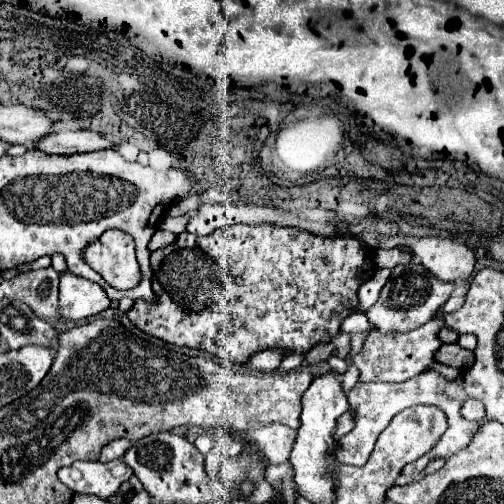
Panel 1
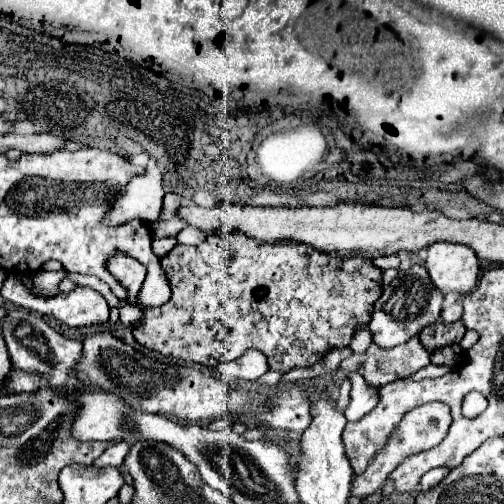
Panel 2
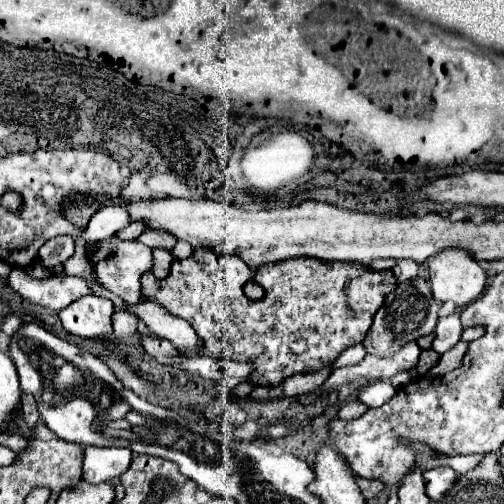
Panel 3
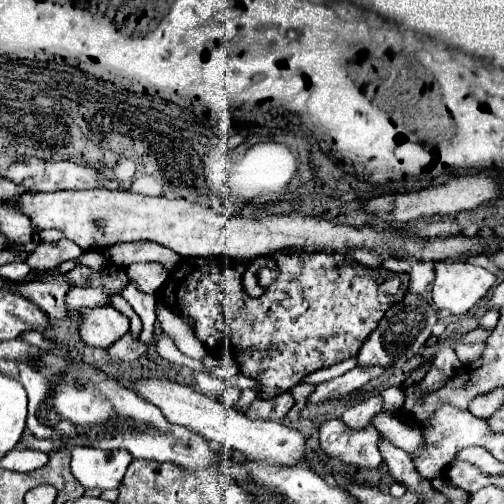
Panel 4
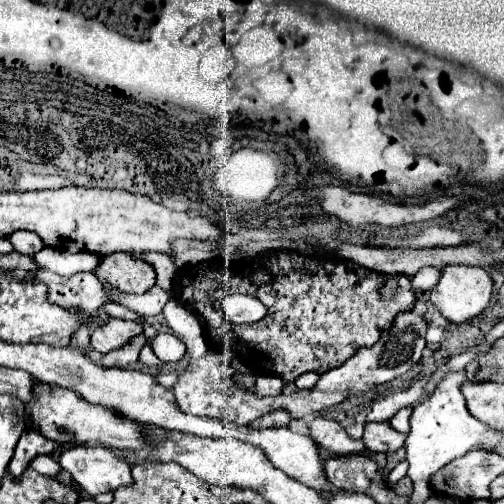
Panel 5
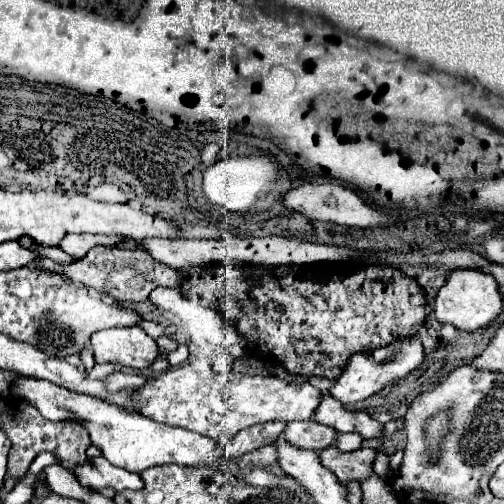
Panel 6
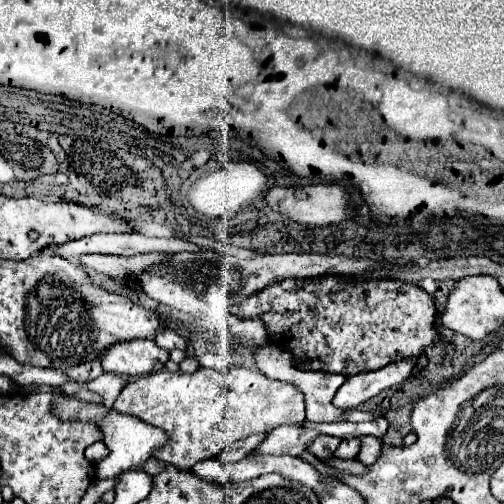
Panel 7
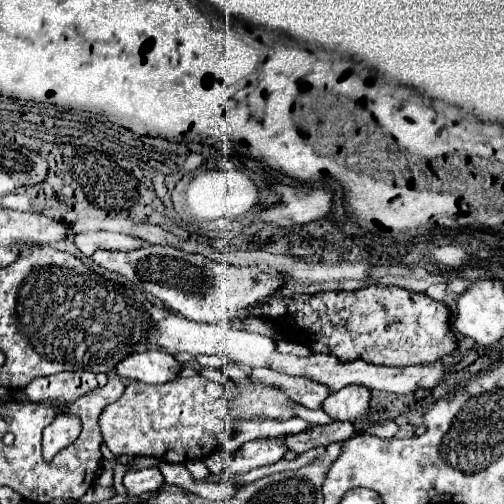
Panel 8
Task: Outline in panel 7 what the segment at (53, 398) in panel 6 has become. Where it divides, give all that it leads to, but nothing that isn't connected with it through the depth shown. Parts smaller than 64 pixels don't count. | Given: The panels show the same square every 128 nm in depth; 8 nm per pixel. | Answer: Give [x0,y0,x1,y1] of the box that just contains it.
[50,388,170,478]

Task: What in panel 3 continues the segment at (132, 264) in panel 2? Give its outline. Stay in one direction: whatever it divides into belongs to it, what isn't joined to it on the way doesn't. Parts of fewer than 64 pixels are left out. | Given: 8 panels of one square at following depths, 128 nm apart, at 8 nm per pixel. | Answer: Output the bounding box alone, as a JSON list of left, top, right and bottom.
[140,248,396,386]

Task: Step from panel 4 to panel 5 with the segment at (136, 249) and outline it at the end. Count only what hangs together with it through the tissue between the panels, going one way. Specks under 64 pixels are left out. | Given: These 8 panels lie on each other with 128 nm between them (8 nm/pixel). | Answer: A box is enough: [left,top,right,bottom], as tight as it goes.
[134,252,178,292]

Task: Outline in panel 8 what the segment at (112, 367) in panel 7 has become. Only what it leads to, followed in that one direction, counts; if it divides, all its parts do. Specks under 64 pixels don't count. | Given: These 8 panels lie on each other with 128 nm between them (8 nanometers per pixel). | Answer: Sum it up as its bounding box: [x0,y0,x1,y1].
[114,350,180,384]

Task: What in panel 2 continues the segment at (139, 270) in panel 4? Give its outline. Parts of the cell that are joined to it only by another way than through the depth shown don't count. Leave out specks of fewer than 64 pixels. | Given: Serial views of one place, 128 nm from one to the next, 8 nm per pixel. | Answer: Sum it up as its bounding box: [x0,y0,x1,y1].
[152,236,176,256]

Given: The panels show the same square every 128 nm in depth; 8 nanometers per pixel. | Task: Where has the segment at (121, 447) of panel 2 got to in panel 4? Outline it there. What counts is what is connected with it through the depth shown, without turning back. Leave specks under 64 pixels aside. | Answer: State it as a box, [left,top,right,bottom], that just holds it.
[72,446,130,490]

